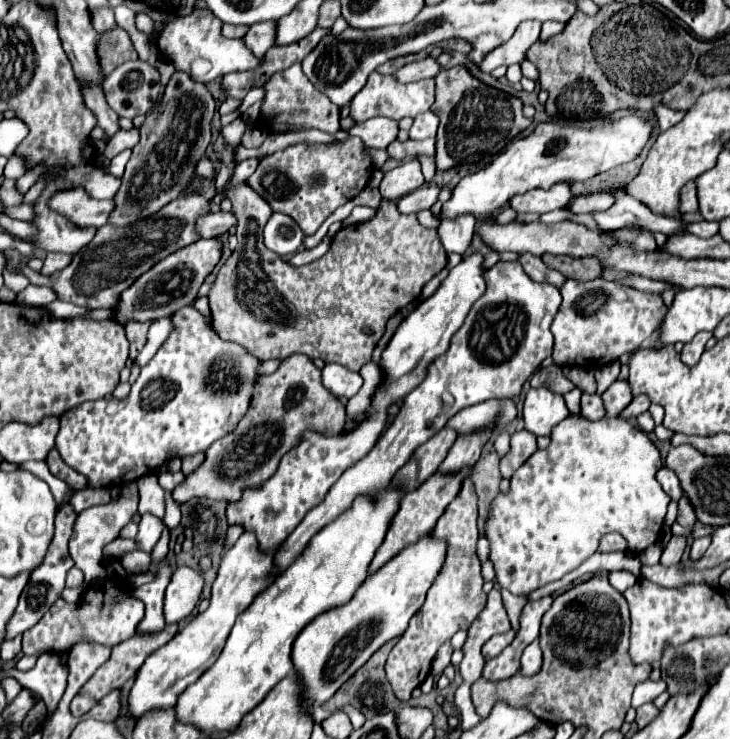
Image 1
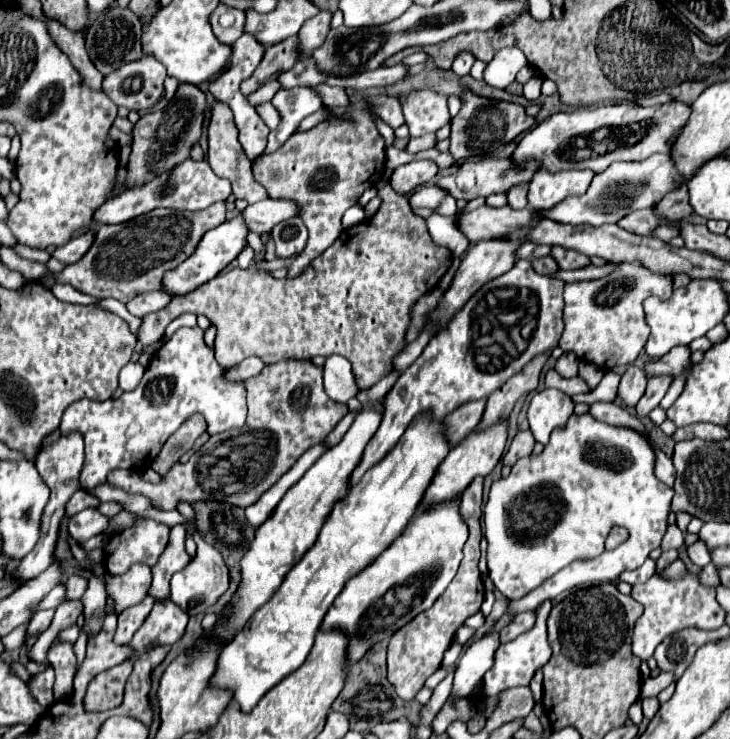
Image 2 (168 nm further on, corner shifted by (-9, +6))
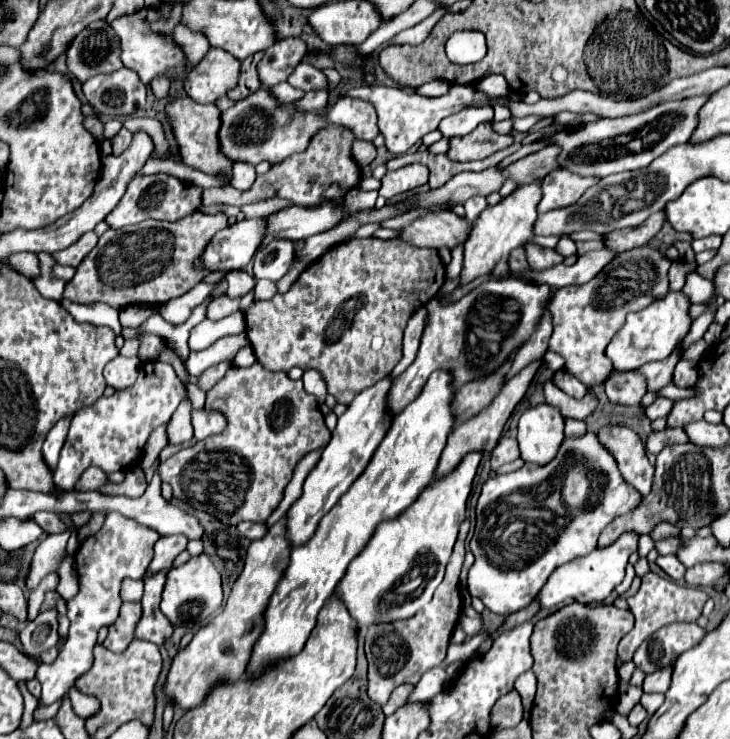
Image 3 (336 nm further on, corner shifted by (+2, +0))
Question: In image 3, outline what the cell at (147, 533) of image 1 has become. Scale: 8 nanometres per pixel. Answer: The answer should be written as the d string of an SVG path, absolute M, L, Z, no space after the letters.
M108 513L102 529L84 541L84 545L76 553L76 573L80 581L80 591L76 597L68 601L68 619L70 631L64 647L60 649L58 659L52 665L40 665L36 671L36 679L42 683L42 697L40 705L50 705L58 701L92 665L92 649L98 639L98 629L102 625L110 625L118 609L122 605L120 599L120 583L124 577L142 579L148 563L152 561L152 547L160 539L160 535L150 529L142 527L132 519L126 519L120 513Z

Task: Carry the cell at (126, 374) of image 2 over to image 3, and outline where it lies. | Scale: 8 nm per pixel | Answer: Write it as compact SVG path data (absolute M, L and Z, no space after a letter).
M118 355L104 367L104 379L114 389L126 389L134 385L142 365L138 357Z

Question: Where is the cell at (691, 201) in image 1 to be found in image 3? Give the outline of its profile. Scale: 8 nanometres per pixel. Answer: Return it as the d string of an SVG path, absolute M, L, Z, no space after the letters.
M658 211L656 215L650 215L642 225L638 227L626 227L620 231L612 231L606 235L606 247L614 249L616 253L634 249L634 247L642 247L644 243L648 243L666 223L666 211Z

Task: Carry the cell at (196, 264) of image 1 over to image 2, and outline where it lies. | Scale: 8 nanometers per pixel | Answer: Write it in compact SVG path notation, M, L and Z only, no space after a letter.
M241 215L225 221L223 225L211 229L205 233L205 237L199 241L195 253L183 261L177 269L169 271L165 277L163 277L163 289L167 293L173 293L173 295L185 295L185 293L191 293L193 289L197 289L199 285L207 283L209 279L213 279L221 269L225 269L245 247L247 247L247 235L249 235L249 229L247 229L247 223Z

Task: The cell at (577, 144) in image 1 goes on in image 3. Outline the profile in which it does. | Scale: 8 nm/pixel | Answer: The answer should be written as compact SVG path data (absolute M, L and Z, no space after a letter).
M708 97L670 101L664 105L656 105L644 113L632 117L602 117L598 121L586 123L576 129L556 131L540 141L552 141L560 145L558 163L572 173L586 177L608 177L620 171L642 169L652 163L652 159L666 153L670 147L686 143L696 127L696 113Z

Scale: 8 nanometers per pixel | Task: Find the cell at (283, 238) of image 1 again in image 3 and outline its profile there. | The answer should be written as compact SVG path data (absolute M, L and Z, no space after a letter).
M276 239L266 247L260 247L254 255L256 279L282 279L294 261L294 243L288 239Z

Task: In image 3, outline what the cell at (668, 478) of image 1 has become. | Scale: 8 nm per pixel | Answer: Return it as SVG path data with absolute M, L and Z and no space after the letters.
M604 425L598 431L598 439L616 455L620 473L626 483L636 487L642 495L652 491L654 481L654 465L648 461L646 447L640 437L624 425Z

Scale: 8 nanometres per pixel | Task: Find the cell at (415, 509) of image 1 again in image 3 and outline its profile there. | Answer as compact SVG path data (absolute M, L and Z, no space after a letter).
M542 361L530 363L524 371L520 371L520 375L512 377L512 379L502 387L502 391L500 391L498 397L488 405L488 409L480 411L476 417L468 419L466 423L454 427L454 431L448 435L448 443L446 443L446 447L444 447L444 451L442 451L442 457L440 457L440 463L438 463L434 481L446 477L452 469L456 469L456 465L458 465L468 453L472 453L472 451L492 451L492 449L496 447L496 443L498 443L498 439L500 439L500 435L502 435L502 429L504 429L504 425L506 425L506 419L508 419L510 413L514 411L516 403L524 397L528 385L530 385L530 381L532 381L532 377L534 377L534 373L536 373L536 369L538 369L540 365L542 365Z

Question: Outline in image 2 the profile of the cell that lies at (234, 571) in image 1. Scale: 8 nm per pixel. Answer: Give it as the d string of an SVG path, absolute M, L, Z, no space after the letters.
M361 409L355 415L355 421L349 427L349 431L345 433L345 437L315 461L315 465L303 475L303 479L299 479L299 483L285 493L285 497L281 499L281 503L277 505L273 515L257 529L255 541L251 543L245 557L241 559L241 585L239 585L237 593L233 595L231 603L225 605L227 611L229 611L229 607L235 607L235 611L231 611L231 619L229 619L229 623L233 627L237 627L237 629L243 627L249 621L249 617L263 603L267 603L267 599L277 591L277 587L285 579L287 571L315 543L315 539L325 523L325 517L333 511L333 505L347 495L349 477L351 477L353 469L359 465L365 445L371 441L371 437L379 429L381 419L383 417L379 411Z

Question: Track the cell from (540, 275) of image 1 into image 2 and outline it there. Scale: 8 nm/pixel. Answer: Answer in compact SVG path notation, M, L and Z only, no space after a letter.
M547 255L547 257L539 257L539 259L533 259L531 265L533 265L533 269L535 269L537 273L541 273L541 275L551 275L551 273L555 273L555 271L559 269L557 263L555 263L555 259L553 259L551 255Z

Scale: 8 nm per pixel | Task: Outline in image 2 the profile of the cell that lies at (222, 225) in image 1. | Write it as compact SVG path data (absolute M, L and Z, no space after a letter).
M265 199L249 205L241 215L245 217L251 231L269 233L281 221L297 217L299 205L295 205L295 201L291 199Z

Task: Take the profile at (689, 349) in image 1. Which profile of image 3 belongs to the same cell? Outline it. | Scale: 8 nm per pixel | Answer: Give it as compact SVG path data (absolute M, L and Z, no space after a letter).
M680 359L678 365L676 365L676 369L674 369L674 379L672 381L678 387L692 387L692 383L696 383L696 375L698 375L696 367L698 367L696 361Z

